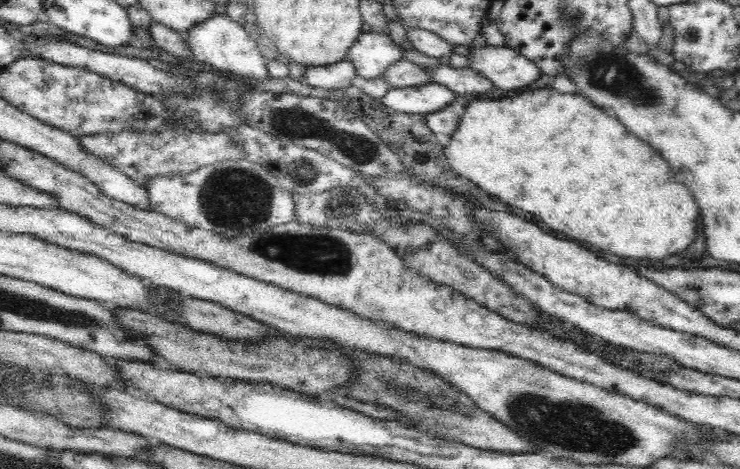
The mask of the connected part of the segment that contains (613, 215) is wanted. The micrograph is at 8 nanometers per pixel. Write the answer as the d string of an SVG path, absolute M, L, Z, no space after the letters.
M542 88L542 90L534 90L534 92L532 90L530 92L522 90L520 96L502 98L502 100L474 100L474 102L470 102L466 106L466 112L458 122L458 128L454 130L454 134L450 138L450 144L444 146L444 154L446 154L454 174L460 174L466 180L472 180L476 186L480 186L488 194L494 194L504 204L510 202L510 206L514 206L514 208L536 214L552 230L566 232L566 236L570 236L572 240L592 244L592 246L596 246L600 250L606 250L610 254L616 254L616 256L662 260L664 256L670 256L670 254L676 254L676 252L684 250L696 236L696 220L698 220L696 202L690 196L688 188L682 182L676 180L676 176L674 176L672 168L668 166L668 162L658 152L654 152L654 148L644 144L644 140L640 140L632 132L628 132L622 126L620 120L616 120L614 116L608 116L606 110L602 112L602 108L594 106L592 102L586 102L586 98L582 98L578 94L558 94L554 88Z

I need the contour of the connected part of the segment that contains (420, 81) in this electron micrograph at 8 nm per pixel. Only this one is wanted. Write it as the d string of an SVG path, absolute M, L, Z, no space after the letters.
M402 58L396 64L388 66L384 70L384 76L382 78L392 88L418 88L418 86L426 86L426 84L432 82L430 80L430 74L424 68L408 62L406 58Z

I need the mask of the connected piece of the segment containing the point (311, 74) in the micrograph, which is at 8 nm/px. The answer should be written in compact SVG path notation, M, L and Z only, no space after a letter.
M342 60L330 66L306 68L304 72L304 84L316 88L344 88L344 86L348 88L352 86L354 78L356 78L356 70L350 60Z

